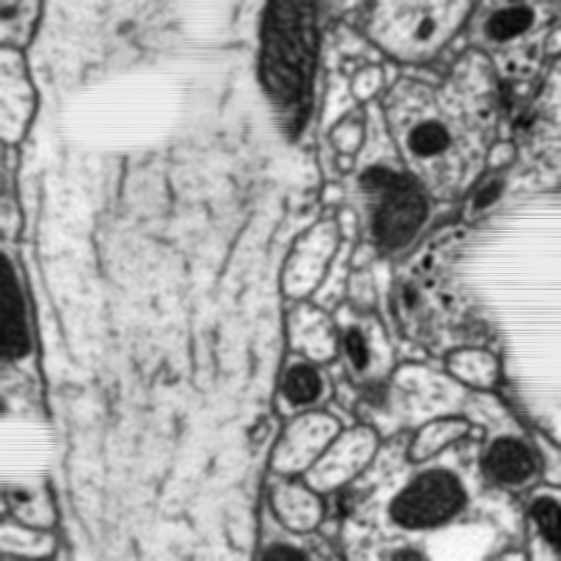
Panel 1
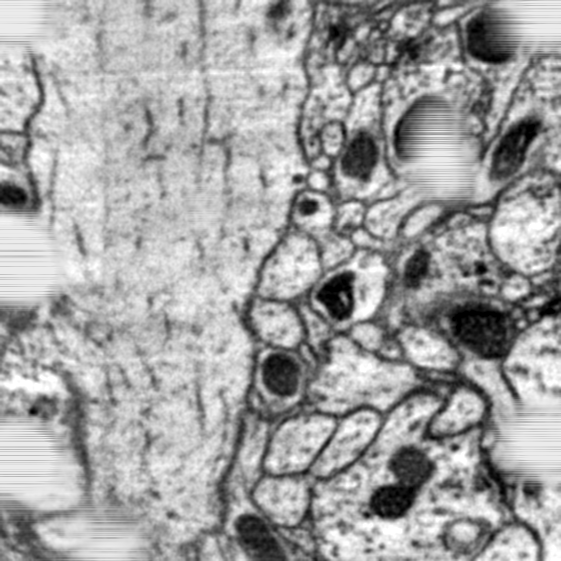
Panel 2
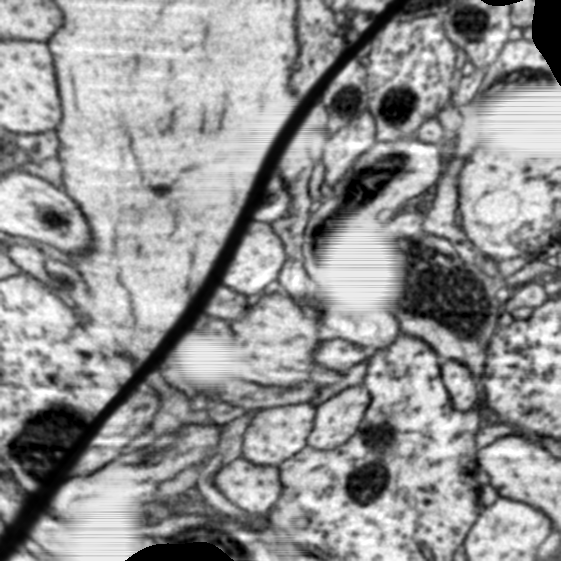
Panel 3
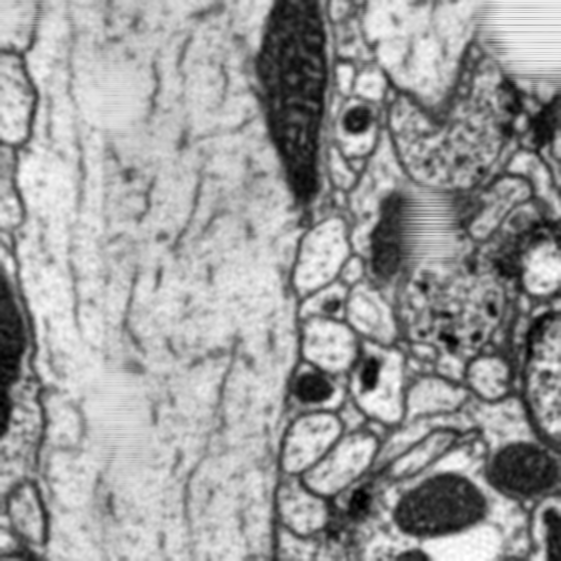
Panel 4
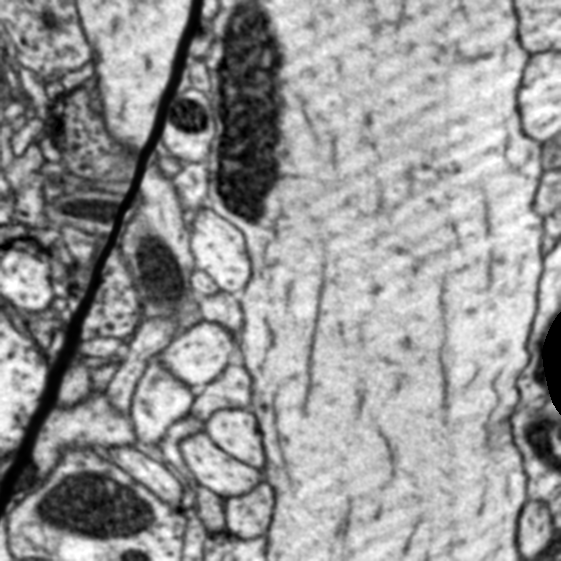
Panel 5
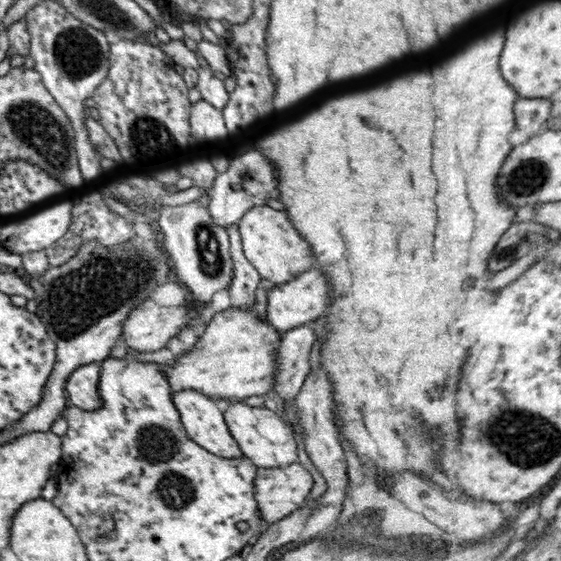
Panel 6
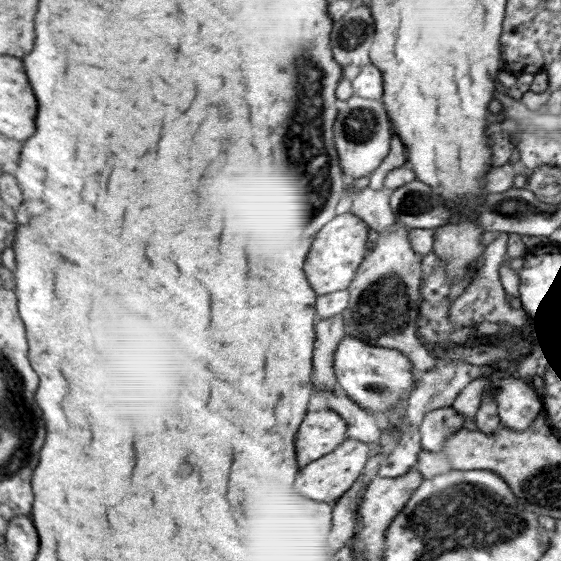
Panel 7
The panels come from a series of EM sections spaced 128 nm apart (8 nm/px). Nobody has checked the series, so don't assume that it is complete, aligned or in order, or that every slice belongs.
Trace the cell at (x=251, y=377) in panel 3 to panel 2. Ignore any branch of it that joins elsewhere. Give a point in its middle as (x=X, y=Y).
(x=352, y=379)

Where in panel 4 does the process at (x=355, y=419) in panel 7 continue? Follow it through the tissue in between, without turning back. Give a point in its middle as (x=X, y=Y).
(x=311, y=390)

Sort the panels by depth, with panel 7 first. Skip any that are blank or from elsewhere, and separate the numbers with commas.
7, 5, 4, 1, 2, 6, 3

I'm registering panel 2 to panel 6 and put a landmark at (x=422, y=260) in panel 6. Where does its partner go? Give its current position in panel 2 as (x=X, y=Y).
(x=130, y=279)

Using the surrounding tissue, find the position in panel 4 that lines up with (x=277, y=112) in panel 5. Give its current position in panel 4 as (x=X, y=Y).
(x=274, y=115)

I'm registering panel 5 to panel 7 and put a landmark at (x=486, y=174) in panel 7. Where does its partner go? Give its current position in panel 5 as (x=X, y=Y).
(x=83, y=177)

